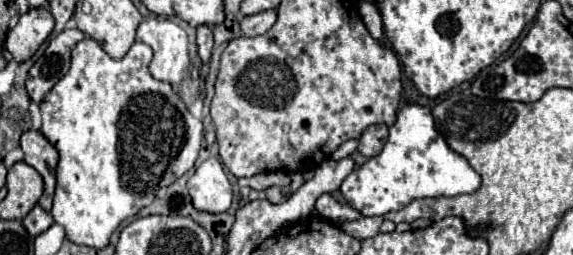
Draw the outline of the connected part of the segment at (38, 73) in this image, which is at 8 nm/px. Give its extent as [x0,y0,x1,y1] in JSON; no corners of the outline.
[25,29,83,103]

